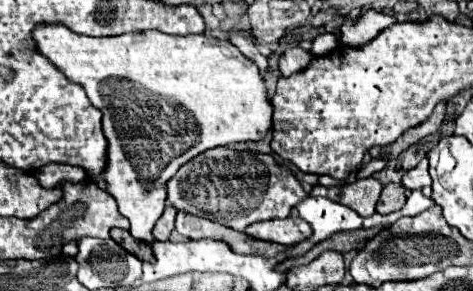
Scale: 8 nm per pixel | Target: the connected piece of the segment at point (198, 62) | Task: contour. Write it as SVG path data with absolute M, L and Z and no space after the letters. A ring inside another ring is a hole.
M38 23L32 29L32 39L36 43L36 51L44 55L52 65L56 65L64 77L80 87L84 87L90 103L102 111L102 131L108 141L108 155L106 155L106 167L102 169L102 179L106 181L106 191L116 199L120 213L130 221L130 233L136 239L142 239L146 243L154 241L152 227L160 219L164 207L166 207L166 183L176 175L176 171L182 167L182 163L188 163L188 159L194 159L194 155L200 155L202 151L222 147L236 141L258 141L266 135L266 131L272 127L272 105L268 103L266 95L266 83L258 73L258 67L246 59L230 41L220 41L216 37L208 35L168 35L162 31L140 31L140 33L124 33L116 37L88 37L78 35L72 29L68 29L64 23Z

